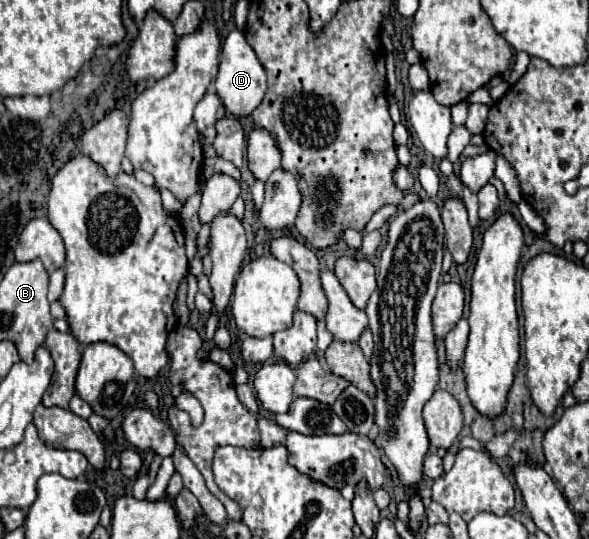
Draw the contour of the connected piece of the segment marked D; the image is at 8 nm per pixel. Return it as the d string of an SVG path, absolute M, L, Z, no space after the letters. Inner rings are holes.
M234 29L228 33L222 45L222 59L220 59L220 73L216 75L216 93L220 101L224 103L226 111L234 117L246 117L260 105L266 89L266 71L260 65L254 49L248 45L244 33L240 29Z

